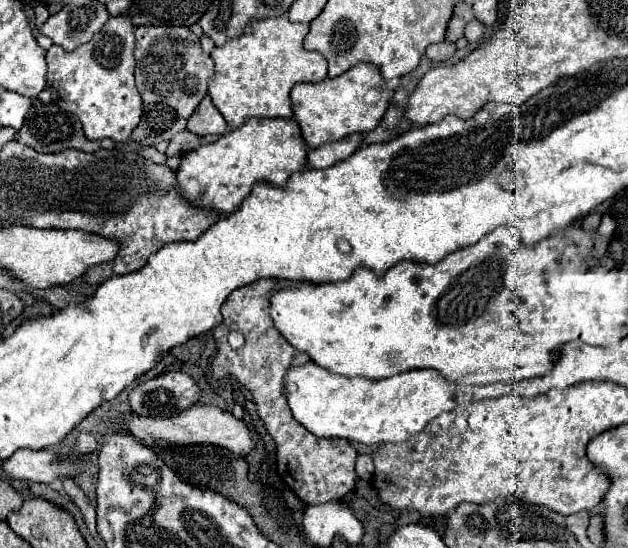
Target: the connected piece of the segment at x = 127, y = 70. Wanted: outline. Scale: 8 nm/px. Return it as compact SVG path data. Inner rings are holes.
M109 16L105 26L73 52L65 52L61 46L47 50L47 86L53 100L75 114L89 140L111 138L115 142L127 142L133 128L141 120L143 102L133 80L133 24L127 16Z

